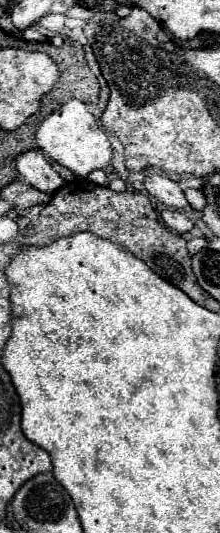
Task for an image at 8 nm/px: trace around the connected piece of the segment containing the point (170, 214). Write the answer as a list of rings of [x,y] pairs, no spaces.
[[[166,209],[166,211],[162,211],[162,219],[164,219],[164,223],[172,229],[172,231],[176,231],[176,233],[186,233],[186,231],[190,231],[192,227],[194,227],[194,223],[182,213],[182,211],[176,211],[176,209]]]

